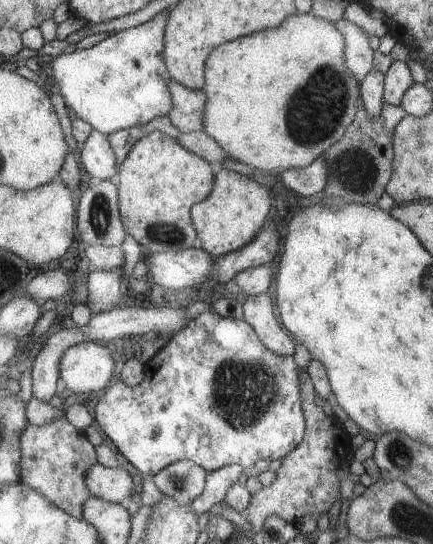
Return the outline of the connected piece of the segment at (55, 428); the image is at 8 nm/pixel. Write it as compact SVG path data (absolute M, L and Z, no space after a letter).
M63 414L46 425L28 423L23 427L19 444L22 457L18 480L34 488L68 515L82 520L82 503L90 497L84 483L84 473L97 462L95 447L86 440L84 433L68 423Z

